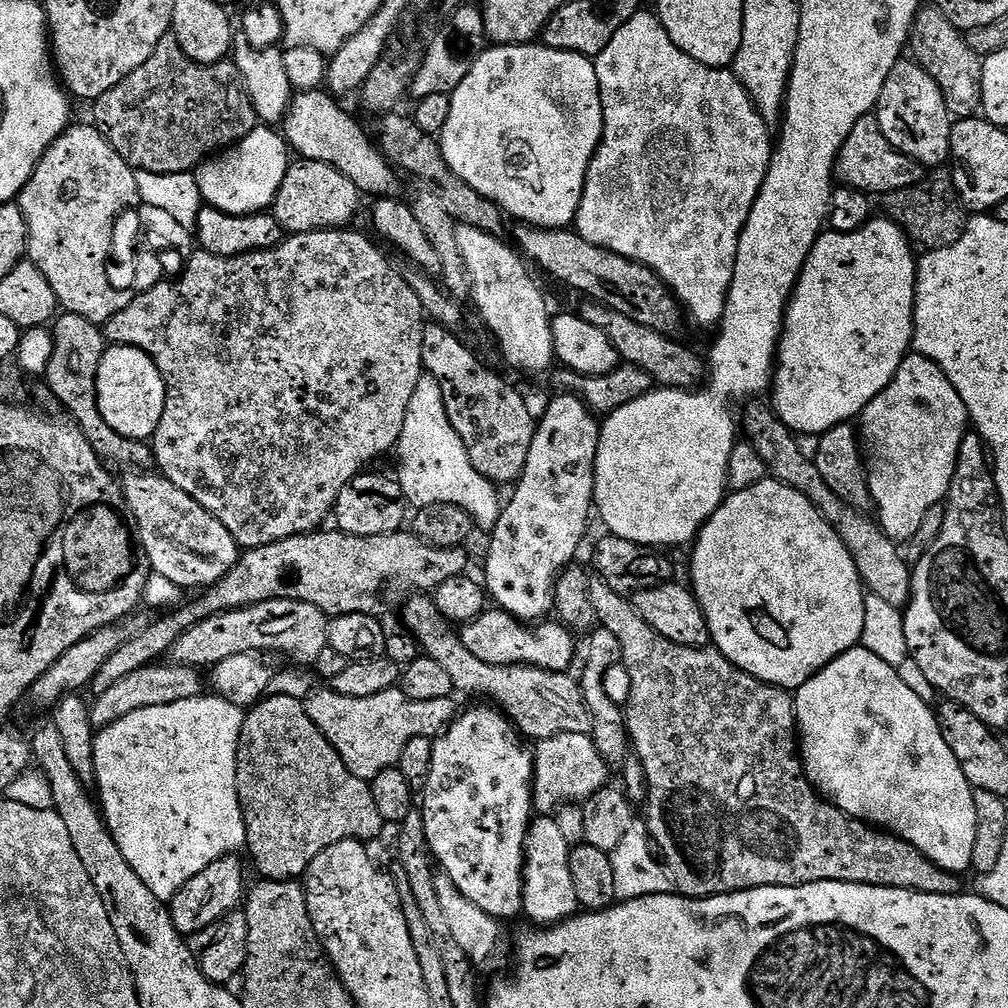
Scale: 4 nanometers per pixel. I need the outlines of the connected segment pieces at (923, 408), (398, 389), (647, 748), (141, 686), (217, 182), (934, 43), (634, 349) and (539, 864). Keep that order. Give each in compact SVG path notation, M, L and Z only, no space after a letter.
M919 354L905 356L898 374L870 402L858 417L858 432L862 437L862 452L866 457L866 475L871 503L876 504L875 515L884 533L892 540L903 542L914 538L914 533L922 527L922 522L930 506L944 504L958 462L958 446L970 431L968 411L958 398L958 390L950 386L950 378L930 358Z
M325 230L322 232L297 232L289 235L278 246L265 248L262 252L247 252L241 256L215 256L203 250L193 251L187 257L187 260L189 259L188 269L185 270L184 277L181 280L165 278L150 290L133 295L130 306L126 306L126 310L118 310L118 314L114 314L114 318L110 318L108 323L103 325L104 338L109 345L125 344L126 346L134 346L138 350L145 352L158 366L158 370L164 379L164 384L168 388L164 413L158 422L158 430L153 434L150 441L152 455L155 465L158 467L159 475L165 476L170 482L174 482L174 486L178 486L178 490L186 490L186 494L190 494L190 498L194 498L194 502L198 502L198 506L210 510L210 514L214 514L214 518L218 518L218 522L222 522L222 526L226 526L226 530L230 530L230 534L234 537L236 543L240 545L241 549L247 550L270 546L270 542L282 542L282 538L294 538L298 534L317 531L323 525L320 523L327 516L329 519L333 515L336 503L338 502L338 494L342 494L344 487L355 476L361 475L367 469L364 468L367 464L374 463L379 456L384 456L387 452L391 453L395 449L402 434L402 422L406 422L406 406L410 406L410 398L414 398L414 390L418 390L418 382L421 376L425 375L424 359L422 358L422 338L424 337L426 313L422 302L418 302L418 294L414 294L414 290L408 285L405 273L403 271L400 273L388 261L387 254L389 255L389 253L375 239L372 239L373 241L367 240L362 233L352 231Z
M592 576L590 586L590 602L594 602L596 619L599 627L610 630L614 638L618 638L618 646L622 646L622 663L630 674L630 698L626 705L626 723L628 725L628 739L634 749L635 759L640 761L644 768L644 777L648 783L648 826L649 837L654 841L663 863L666 865L668 875L672 877L675 891L682 896L703 898L706 896L726 896L730 892L745 892L751 888L797 888L799 884L817 884L833 880L843 884L869 884L879 888L905 888L911 892L922 894L938 894L939 896L961 895L961 877L954 872L942 870L926 854L922 854L910 842L903 840L887 830L881 830L863 820L851 819L842 809L829 804L808 780L804 772L804 761L800 758L798 743L798 729L796 726L796 702L791 691L776 688L772 684L762 682L750 674L746 674L738 666L731 664L715 647L705 646L691 648L682 646L678 642L670 642L658 634L642 618L636 609L635 603L625 593L616 592L603 578Z
M157 662L155 664L148 664L142 670L134 670L134 674L126 674L126 678L122 678L122 682L116 682L114 686L110 688L110 690L106 690L105 692L99 693L95 697L96 701L93 699L90 704L90 715L92 717L92 726L93 729L99 730L105 728L106 726L110 726L114 722L118 722L118 718L126 718L126 714L130 714L134 710L146 710L146 706L170 706L170 702L186 702L186 698L194 698L195 696L201 695L205 691L204 682L206 686L206 680L204 680L199 671L195 668L187 668L184 664L177 664L175 662Z
M257 126L246 138L195 169L200 199L207 207L222 210L227 216L249 216L271 209L289 163L290 149L283 135L275 127Z
M934 6L921 7L912 27L910 52L916 63L924 67L926 74L938 82L938 90L942 90L942 98L953 117L972 118L981 111L982 58L970 50L967 35L956 28L942 10Z
M584 302L584 305L578 308L578 314L586 322L590 322L590 326L598 326L598 330L602 330L608 335L614 350L618 350L623 363L633 364L646 370L646 374L650 374L659 387L692 390L705 383L705 357L703 355L700 357L694 349L679 344L671 335L656 332L650 326L642 326L638 322L634 322L634 318L626 318L626 314L613 308L607 308L605 304Z
M537 815L528 830L528 841L525 844L526 855L524 858L524 911L525 917L529 916L536 926L551 926L569 920L571 916L581 911L578 894L574 890L574 877L570 874L570 854L572 848L562 838L558 831L558 822L552 816Z

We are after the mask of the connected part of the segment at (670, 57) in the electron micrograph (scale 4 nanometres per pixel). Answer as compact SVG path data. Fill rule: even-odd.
M641 10L610 38L606 50L595 57L598 86L602 94L602 114L604 115L604 133L602 142L594 154L588 167L586 186L582 194L582 202L578 206L578 214L574 225L575 231L580 233L586 242L594 246L602 246L614 254L622 254L631 260L645 264L650 270L660 275L660 279L672 289L681 305L700 324L719 325L724 316L724 307L728 305L728 291L730 282L734 278L736 259L738 258L738 242L746 222L750 218L750 210L762 190L762 182L768 173L774 151L774 136L770 133L770 125L764 121L762 114L748 97L748 92L738 82L735 71L726 68L711 68L702 66L702 62L694 62L690 54L678 50L674 42L670 42L670 34L662 26L659 15L655 11Z

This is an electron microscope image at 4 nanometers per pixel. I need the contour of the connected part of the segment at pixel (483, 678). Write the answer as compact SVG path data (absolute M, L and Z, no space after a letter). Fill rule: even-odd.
M413 594L403 605L404 624L416 643L422 646L423 655L434 658L450 673L455 691L468 696L489 696L491 703L516 725L521 737L532 742L554 738L558 734L589 734L592 715L586 706L580 681L568 672L551 672L532 668L529 664L512 664L509 668L495 668L474 658L462 646L460 633L441 614L435 599L428 594Z

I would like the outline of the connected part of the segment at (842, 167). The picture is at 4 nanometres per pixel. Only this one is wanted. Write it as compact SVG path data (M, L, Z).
M869 114L858 121L854 130L850 130L850 138L846 138L836 159L834 176L841 185L857 188L859 192L887 194L925 183L926 169L917 160L911 160L909 156L890 146L890 142L886 142L886 134L882 134L878 126L875 115Z

